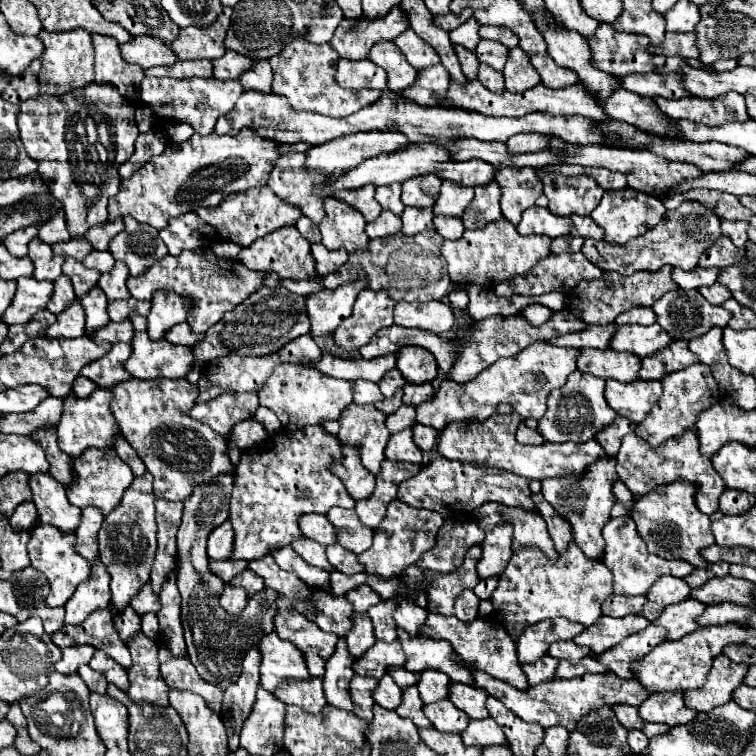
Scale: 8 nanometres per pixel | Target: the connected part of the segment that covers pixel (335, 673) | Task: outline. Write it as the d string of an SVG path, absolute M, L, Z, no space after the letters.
M339 637L335 653L325 663L323 687L325 687L325 697L327 697L329 705L341 707L347 711L351 711L351 707L353 707L351 697L347 695L347 685L349 685L351 677L355 675L351 671L351 663L353 663L353 657L347 651L345 637Z

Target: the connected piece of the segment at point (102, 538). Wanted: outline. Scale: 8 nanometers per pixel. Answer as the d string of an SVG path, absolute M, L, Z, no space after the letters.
M147 471L135 477L131 487L127 487L119 507L115 507L103 521L99 531L99 557L111 575L111 601L115 607L123 609L129 605L131 597L139 593L143 583L149 581L151 563L155 557L155 495L153 495L153 475Z

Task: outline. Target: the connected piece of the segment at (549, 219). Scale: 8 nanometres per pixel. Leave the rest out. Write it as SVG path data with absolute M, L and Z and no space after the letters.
M533 205L527 211L523 211L523 219L517 225L517 231L521 235L547 235L553 239L571 233L571 219L557 217L549 209Z

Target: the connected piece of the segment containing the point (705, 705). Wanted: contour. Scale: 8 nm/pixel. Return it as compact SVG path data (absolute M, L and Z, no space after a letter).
M719 655L711 665L711 671L705 679L705 685L699 689L689 689L685 693L685 703L693 711L709 713L713 707L731 701L731 693L735 687L743 683L743 675L747 673L747 665L731 663L725 655Z

